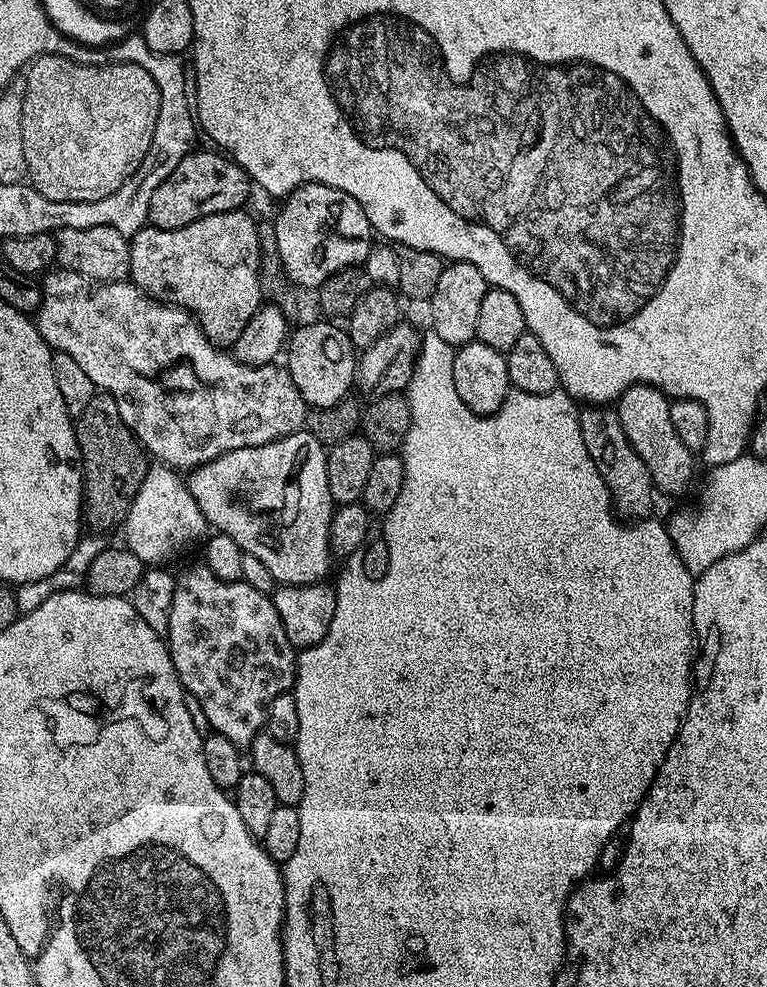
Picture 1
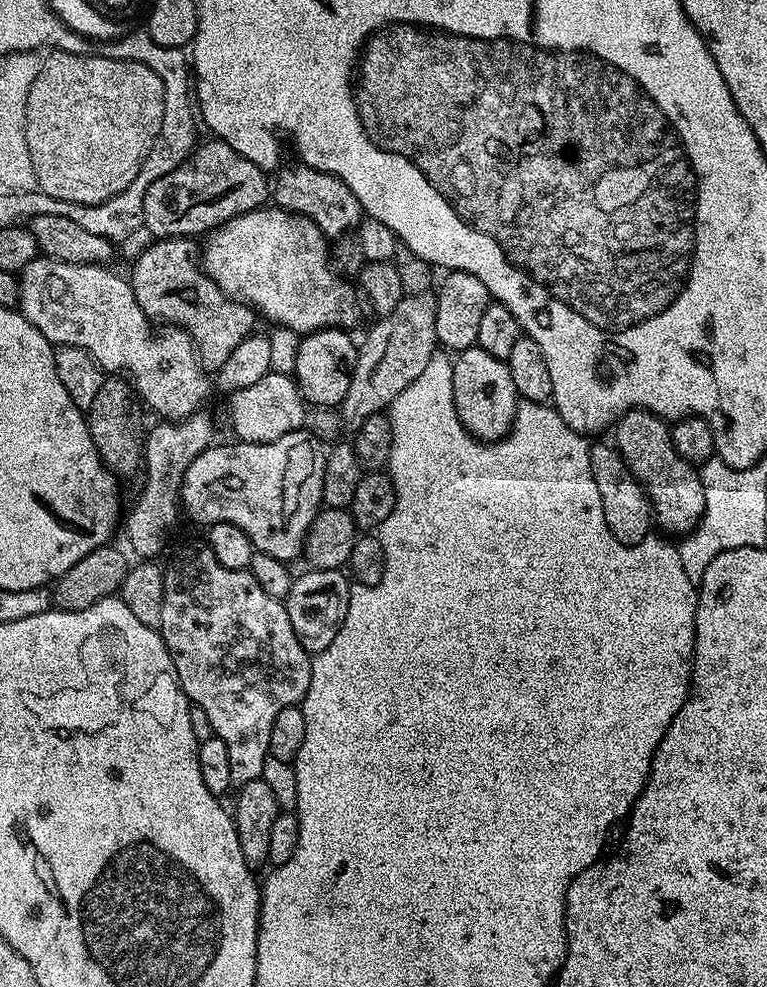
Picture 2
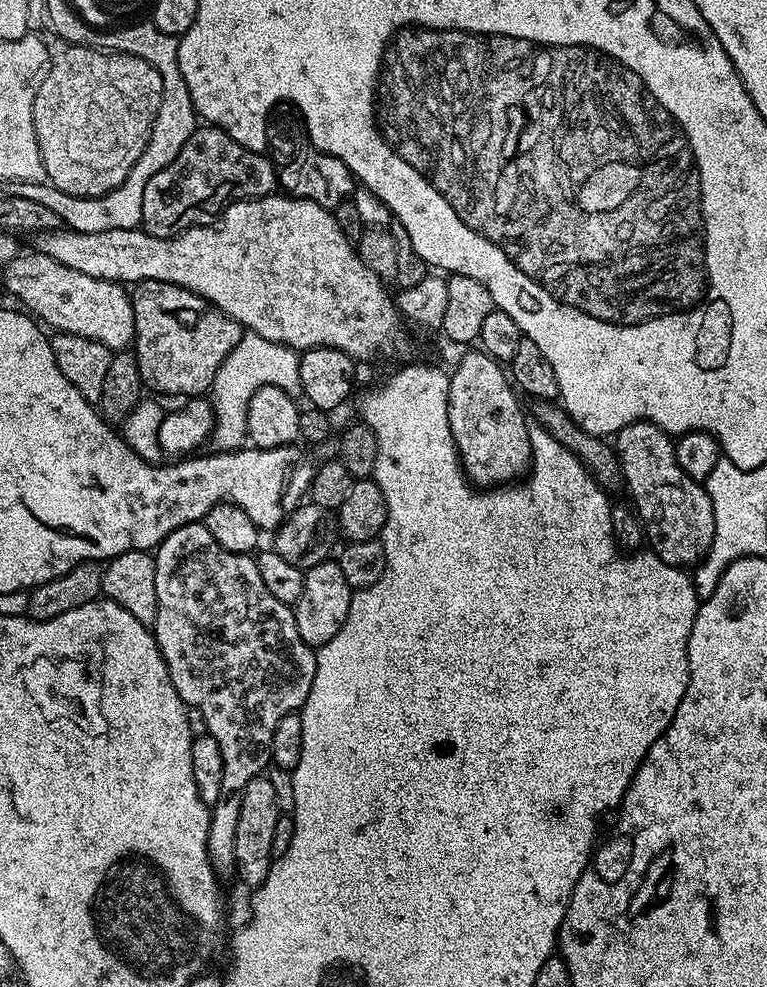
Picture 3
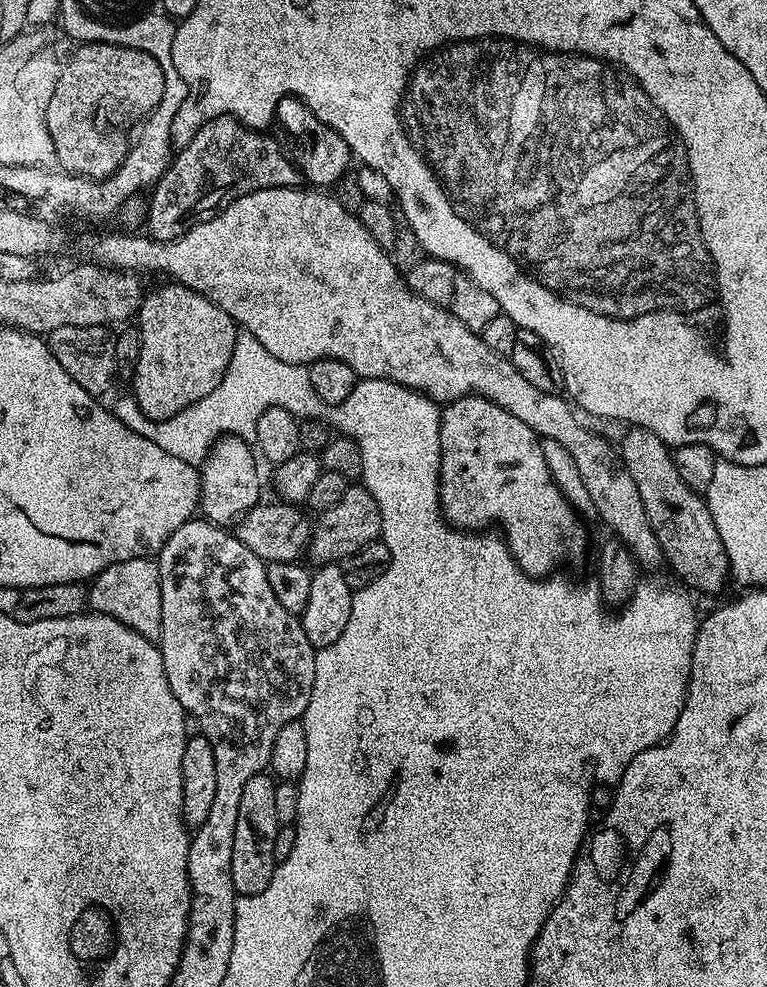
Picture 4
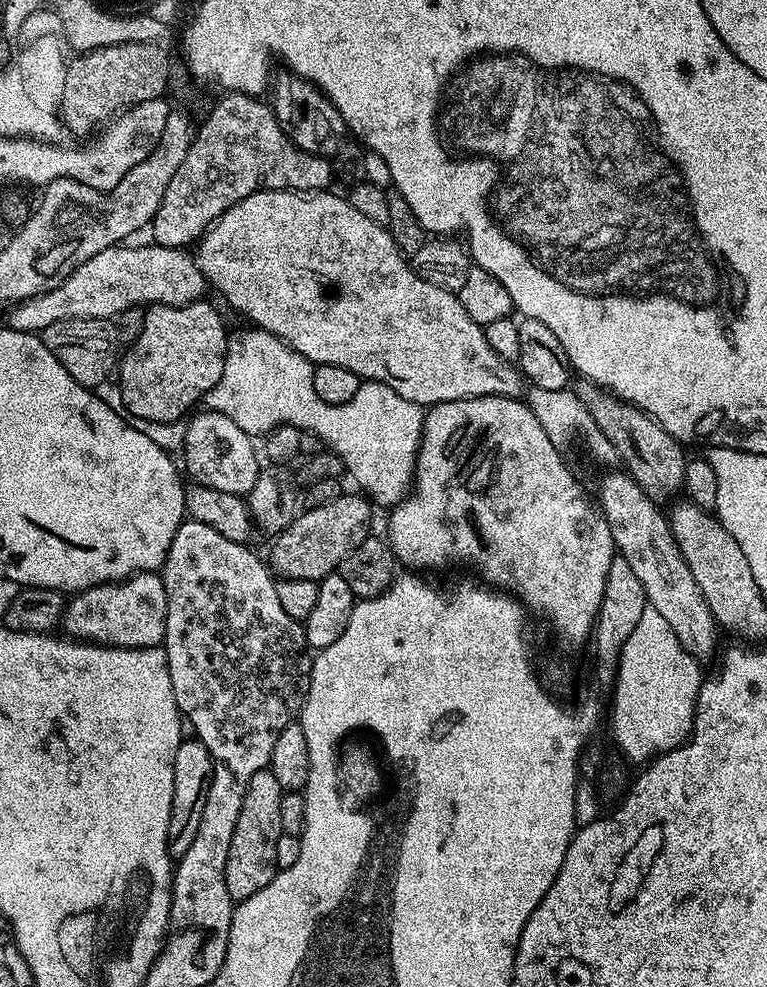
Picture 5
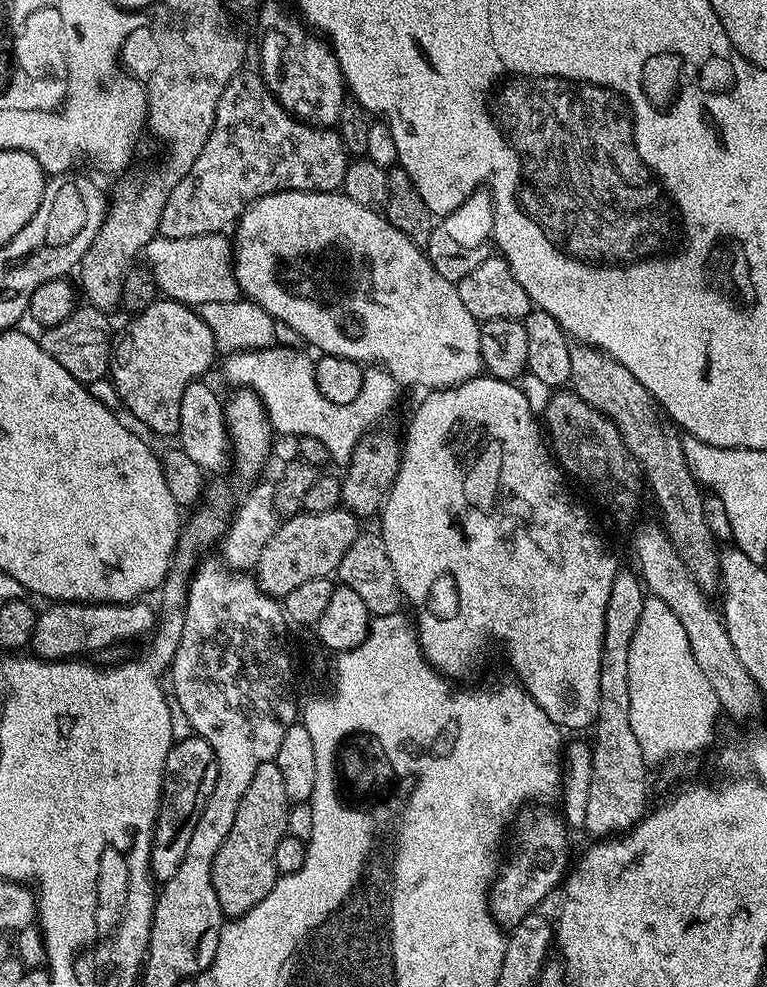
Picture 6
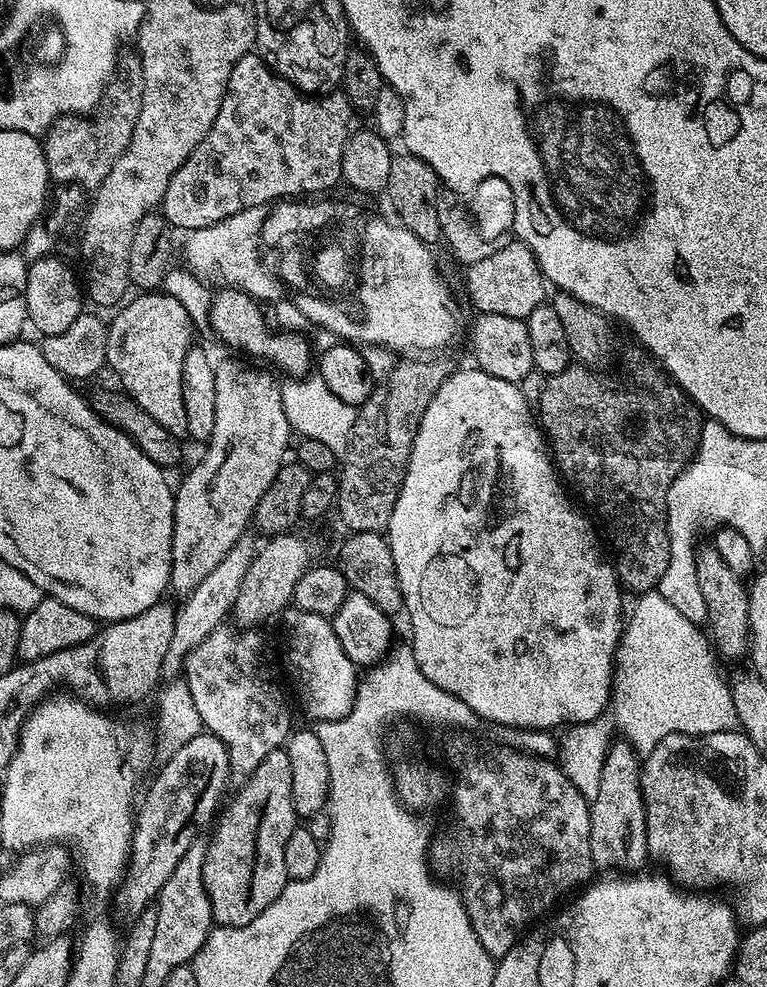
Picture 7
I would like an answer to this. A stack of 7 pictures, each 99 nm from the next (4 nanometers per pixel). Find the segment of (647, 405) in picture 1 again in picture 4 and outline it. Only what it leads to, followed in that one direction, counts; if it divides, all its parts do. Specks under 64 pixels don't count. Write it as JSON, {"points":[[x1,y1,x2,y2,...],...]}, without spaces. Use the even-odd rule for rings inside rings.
{"points":[[635,426,627,431,618,440,618,451,626,470,630,470,630,478,634,478,634,486,638,486,638,494,642,494,642,504,646,506,647,517,666,564,689,584,689,589,718,591,724,583,729,583,730,569,726,546,722,546,722,538,718,535,718,526,714,526,707,499,682,482,682,474,678,474,678,466,674,466,672,461,673,453,669,445,658,438,658,434]]}

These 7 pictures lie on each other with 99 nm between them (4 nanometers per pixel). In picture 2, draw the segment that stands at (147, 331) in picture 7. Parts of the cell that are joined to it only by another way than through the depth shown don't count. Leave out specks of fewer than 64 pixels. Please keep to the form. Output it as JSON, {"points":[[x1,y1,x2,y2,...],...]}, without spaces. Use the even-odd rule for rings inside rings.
{"points":[[187,236,156,238,132,264,130,283,138,306,149,320,181,328,192,337,208,370,217,370,243,339,253,334,258,316,240,300,234,300,206,275,198,263,198,244]]}

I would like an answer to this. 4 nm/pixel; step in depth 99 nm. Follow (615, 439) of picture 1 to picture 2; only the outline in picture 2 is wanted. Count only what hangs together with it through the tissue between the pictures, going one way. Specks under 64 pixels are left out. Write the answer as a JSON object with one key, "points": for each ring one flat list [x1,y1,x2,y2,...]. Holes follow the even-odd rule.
{"points":[[611,443,595,444,590,447,590,462,592,463,592,473,594,482,598,486,598,494,602,498,602,514,606,514,606,526,610,526,610,534,618,538,618,542,623,544,637,544,649,539,651,528,654,528,654,517,652,514,652,504,648,501,648,495,644,492,644,485,626,466,622,454]]}

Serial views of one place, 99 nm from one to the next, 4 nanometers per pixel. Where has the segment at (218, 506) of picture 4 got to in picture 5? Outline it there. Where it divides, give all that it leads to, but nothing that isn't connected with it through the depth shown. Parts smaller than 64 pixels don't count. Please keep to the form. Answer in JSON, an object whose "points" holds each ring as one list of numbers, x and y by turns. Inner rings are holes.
{"points":[[211,410,203,411,197,411,184,427,183,471,187,475,189,472,195,483,206,486,210,490,247,497,262,469,257,445,256,448,252,445,255,444,253,437,248,436,242,430,242,426,230,422,226,414],[256,452,258,457,256,457]]}

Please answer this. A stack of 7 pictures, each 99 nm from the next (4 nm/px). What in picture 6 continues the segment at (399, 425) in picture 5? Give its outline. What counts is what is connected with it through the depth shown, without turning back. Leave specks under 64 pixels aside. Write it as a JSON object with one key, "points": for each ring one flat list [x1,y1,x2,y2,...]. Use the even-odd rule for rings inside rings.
{"points":[[278,347,250,349,225,355,225,378,234,384,232,386,251,389,256,393,265,408,273,433,318,438,318,442,322,442,326,450,330,450,335,463,347,465,352,451,356,449,356,443,363,436,369,435,373,431,372,424,378,423,399,402,401,385,397,384,386,369,368,366,364,368,362,390,358,398,354,398,354,402,330,402,327,398,322,398,322,394,318,394,313,357,308,357,296,348]]}

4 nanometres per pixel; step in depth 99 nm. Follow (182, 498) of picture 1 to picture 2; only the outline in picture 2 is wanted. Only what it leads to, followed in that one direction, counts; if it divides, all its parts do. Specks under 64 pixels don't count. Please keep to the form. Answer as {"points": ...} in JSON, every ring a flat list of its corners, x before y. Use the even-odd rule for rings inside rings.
{"points":[[201,410,181,421,159,421,147,431,144,442,144,475,146,482,132,512,124,520,126,534,140,558,154,558,162,548,168,530,180,515,180,485,183,484,190,462,208,447,214,436,214,422]]}

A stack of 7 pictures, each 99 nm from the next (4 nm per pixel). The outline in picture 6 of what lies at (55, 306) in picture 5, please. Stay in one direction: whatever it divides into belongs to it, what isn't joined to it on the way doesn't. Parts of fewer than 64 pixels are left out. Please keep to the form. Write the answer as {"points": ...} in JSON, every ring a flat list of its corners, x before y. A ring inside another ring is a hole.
{"points":[[211,232,198,238,166,238,159,234,151,240,143,250,143,255,148,256,146,267,152,273,152,281,157,289,167,299,177,300,179,304,199,306,208,302,230,302,241,299,240,283,236,281,236,274,232,267,232,250,234,247,231,239,219,232]]}

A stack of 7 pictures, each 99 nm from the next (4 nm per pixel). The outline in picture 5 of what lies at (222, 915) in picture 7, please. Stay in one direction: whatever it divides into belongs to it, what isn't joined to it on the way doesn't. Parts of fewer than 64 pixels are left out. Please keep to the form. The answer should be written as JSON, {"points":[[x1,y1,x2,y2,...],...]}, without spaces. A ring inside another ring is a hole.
{"points":[[268,768,258,770,254,778,250,778,250,786,246,786,246,798,242,798,242,811,238,814,238,826,234,826,234,838,230,838,230,854,226,858,226,890,230,890,233,901,239,902,250,898,250,894,258,894,262,886,266,886,275,878,276,846,282,830,282,798,285,791,278,786,278,778]]}

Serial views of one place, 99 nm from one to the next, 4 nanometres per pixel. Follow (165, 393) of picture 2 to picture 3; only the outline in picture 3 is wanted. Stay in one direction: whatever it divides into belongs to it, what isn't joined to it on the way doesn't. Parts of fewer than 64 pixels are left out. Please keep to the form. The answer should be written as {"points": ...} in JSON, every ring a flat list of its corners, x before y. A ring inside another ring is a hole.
{"points":[[35,250,25,251,14,258,8,266,2,269,4,288,16,300,21,300,33,317,39,318,49,329,66,334,78,334,82,338,90,338,94,342,102,342,102,346,113,350,124,350,133,343,136,335,134,326,134,310,132,309,131,295,125,285,116,284,112,280,90,278,90,274,78,274,78,270,70,270,70,266,62,266,62,262,54,262,46,254],[84,284,92,289,87,292],[28,308,29,309,28,309],[41,316,41,317,40,317],[44,320,45,321,44,321],[48,324,49,325,48,325]]}

